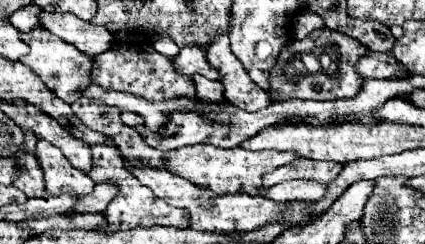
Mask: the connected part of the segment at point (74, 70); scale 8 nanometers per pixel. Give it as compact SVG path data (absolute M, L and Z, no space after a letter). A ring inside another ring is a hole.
M43 27L33 29L33 33L21 33L21 37L31 47L31 51L19 61L31 67L31 71L35 71L41 77L41 81L47 85L47 89L53 91L59 99L63 99L65 103L77 101L81 97L81 89L91 81L91 67L93 67L91 61L73 45L69 45L67 41L61 41L59 37L51 35Z

